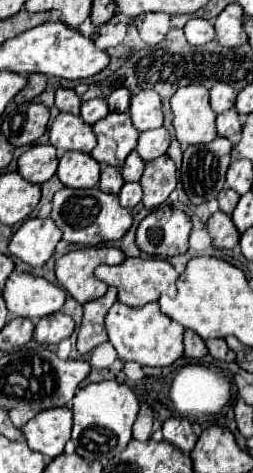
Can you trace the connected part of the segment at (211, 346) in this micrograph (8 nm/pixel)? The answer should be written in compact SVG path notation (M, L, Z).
M217 338L217 340L205 340L205 344L207 344L207 350L209 350L209 354L211 354L213 358L225 360L229 348L227 348L227 344L225 344L223 338Z

